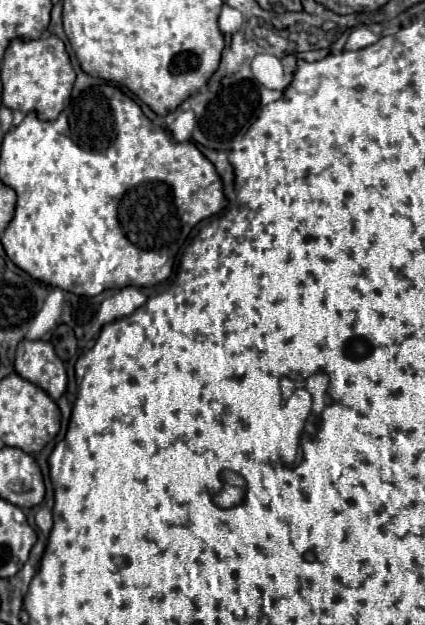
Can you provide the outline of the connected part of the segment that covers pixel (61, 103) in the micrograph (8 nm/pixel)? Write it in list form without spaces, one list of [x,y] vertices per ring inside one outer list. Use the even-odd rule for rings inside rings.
[[[49,35],[35,41],[11,41],[1,65],[3,81],[3,105],[11,111],[31,113],[35,111],[43,121],[55,121],[71,95],[75,71],[71,67],[65,45],[59,37]],[[17,91],[17,93],[15,93]]]

